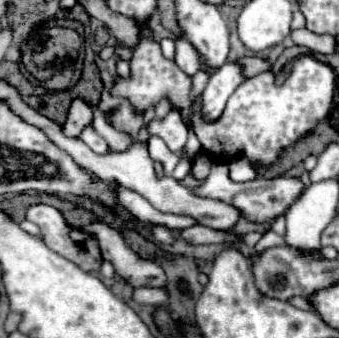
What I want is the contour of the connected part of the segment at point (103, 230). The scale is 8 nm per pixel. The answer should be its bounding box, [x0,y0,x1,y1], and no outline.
[83,223,167,287]

